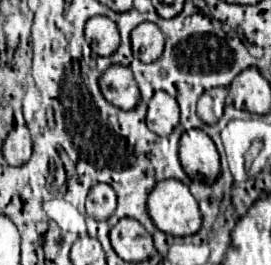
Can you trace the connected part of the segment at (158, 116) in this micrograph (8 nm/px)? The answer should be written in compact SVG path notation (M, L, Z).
M156 91L148 103L146 123L150 131L154 131L160 137L166 137L178 125L178 121L180 121L180 109L176 99L166 95L166 91Z

